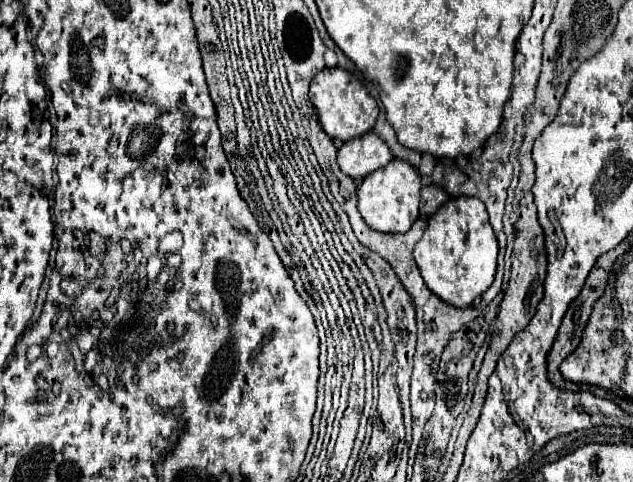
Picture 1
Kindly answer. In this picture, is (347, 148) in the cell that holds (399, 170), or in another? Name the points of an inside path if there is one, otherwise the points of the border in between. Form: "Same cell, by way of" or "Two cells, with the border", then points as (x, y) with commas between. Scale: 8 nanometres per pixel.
Two cells, with the border (357, 183), (362, 182), (367, 175), (373, 174), (373, 171), (381, 169), (381, 167), (385, 167), (391, 159), (394, 159)

